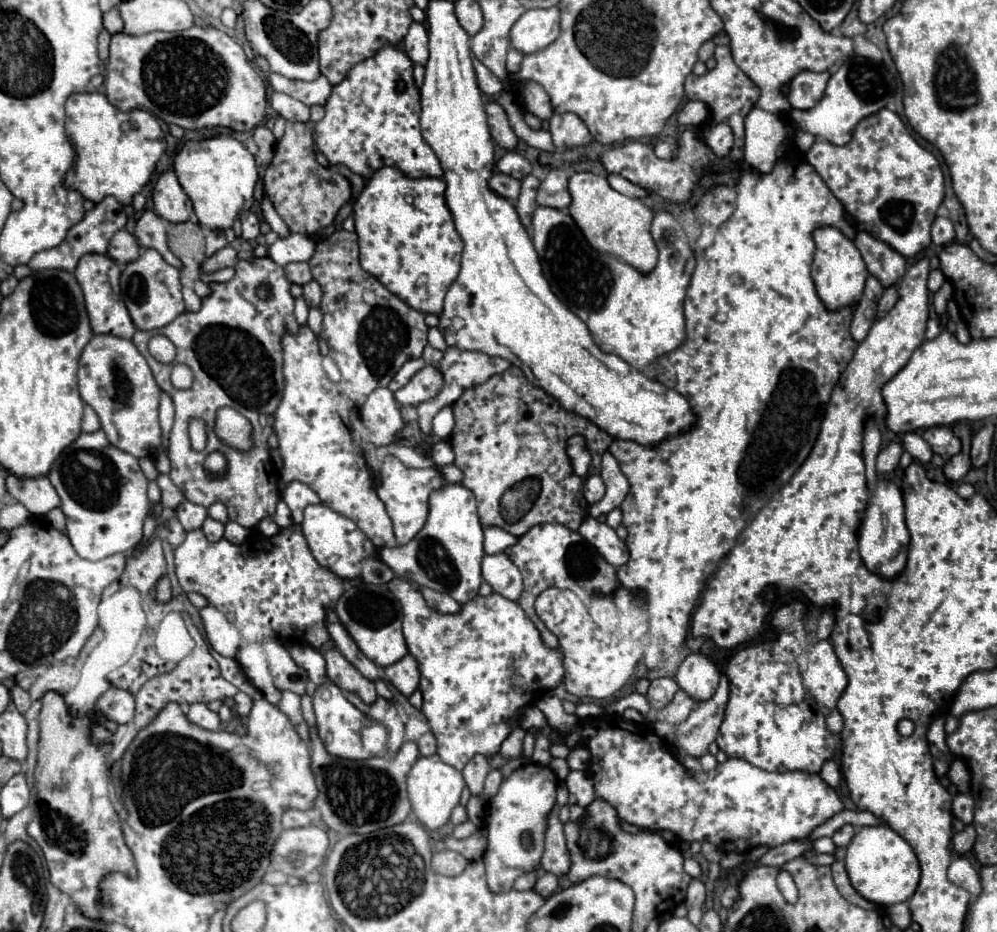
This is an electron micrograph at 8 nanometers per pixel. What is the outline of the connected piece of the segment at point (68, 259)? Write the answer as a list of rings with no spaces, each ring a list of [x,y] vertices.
[[[105,197],[101,203],[95,205],[93,211],[85,213],[83,221],[79,221],[77,225],[73,225],[65,237],[65,241],[53,249],[45,249],[45,251],[39,251],[31,261],[29,261],[29,267],[33,271],[43,271],[43,269],[63,269],[63,271],[75,271],[79,259],[87,253],[99,253],[99,255],[105,255],[107,253],[107,245],[111,241],[111,237],[119,231],[119,229],[125,229],[127,225],[127,215],[125,215],[125,209],[121,203],[117,203],[115,197]]]

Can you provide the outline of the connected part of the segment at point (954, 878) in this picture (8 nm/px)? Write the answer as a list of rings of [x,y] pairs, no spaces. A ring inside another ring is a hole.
[[[957,857],[953,859],[953,863],[947,869],[947,877],[951,879],[951,883],[955,883],[957,887],[963,887],[965,891],[969,891],[973,897],[977,897],[981,893],[981,881],[979,881],[979,873],[973,867],[973,863],[965,857]]]

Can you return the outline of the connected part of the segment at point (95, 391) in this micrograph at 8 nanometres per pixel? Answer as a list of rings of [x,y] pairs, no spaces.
[[[93,335],[93,339],[85,345],[81,359],[79,359],[79,395],[81,399],[95,409],[101,421],[101,429],[105,431],[111,445],[119,447],[121,451],[131,453],[133,457],[141,459],[155,459],[161,453],[161,427],[159,427],[159,395],[161,389],[155,383],[155,377],[137,351],[131,339],[119,339],[115,335]]]

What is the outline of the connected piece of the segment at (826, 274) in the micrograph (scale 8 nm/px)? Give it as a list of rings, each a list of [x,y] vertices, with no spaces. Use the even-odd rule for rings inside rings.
[[[821,227],[815,231],[813,237],[815,237],[817,251],[815,251],[813,267],[811,267],[811,277],[813,277],[813,283],[817,287],[817,295],[823,301],[823,305],[829,311],[835,311],[835,309],[851,307],[851,305],[859,303],[859,299],[863,295],[865,281],[869,277],[869,271],[863,263],[861,253],[857,251],[855,243],[851,239],[847,239],[835,227]]]

